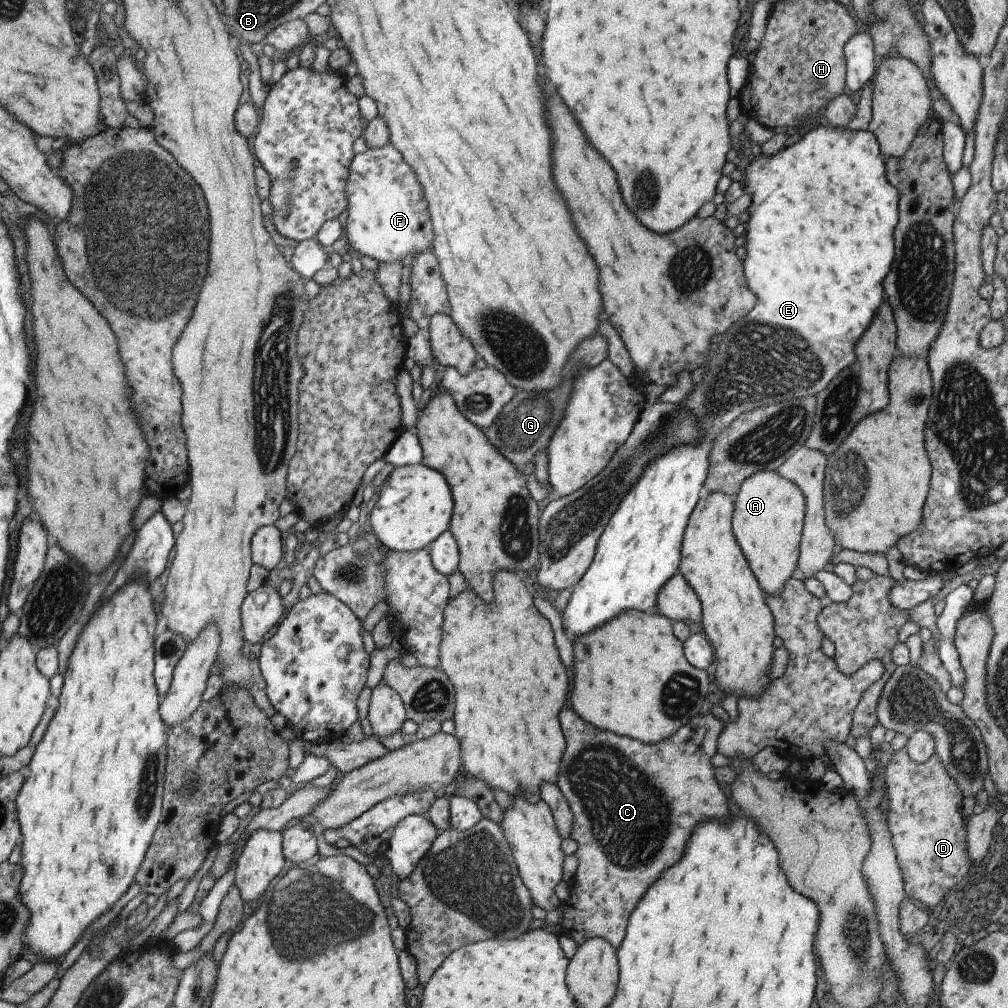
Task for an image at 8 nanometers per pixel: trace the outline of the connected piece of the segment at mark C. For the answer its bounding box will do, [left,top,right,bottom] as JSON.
[555,706,727,948]

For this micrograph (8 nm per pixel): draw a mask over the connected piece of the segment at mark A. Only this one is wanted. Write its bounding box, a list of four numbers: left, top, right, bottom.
[733,470,805,595]

